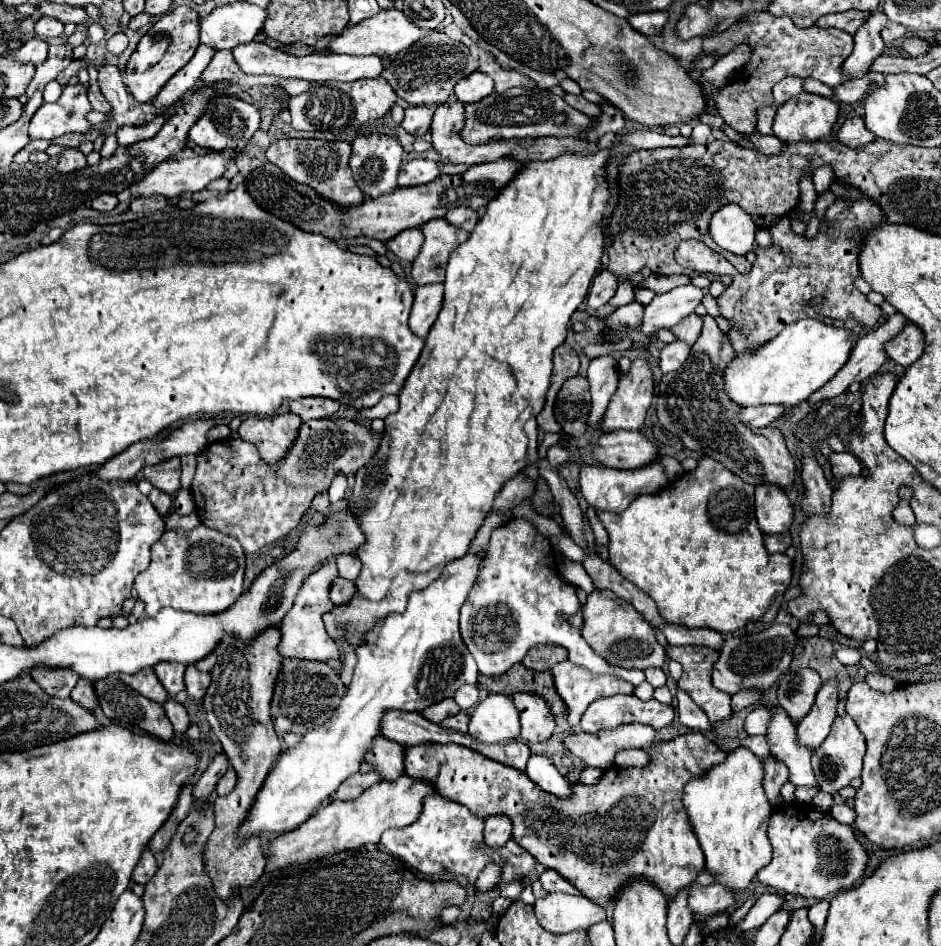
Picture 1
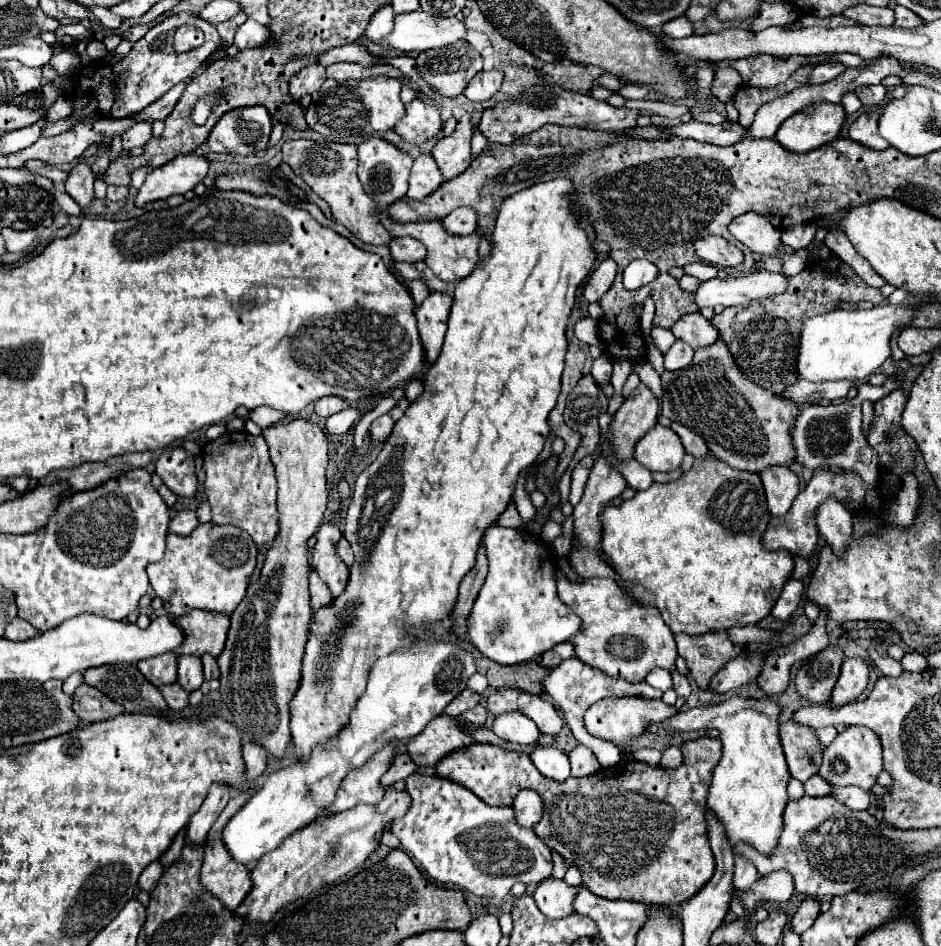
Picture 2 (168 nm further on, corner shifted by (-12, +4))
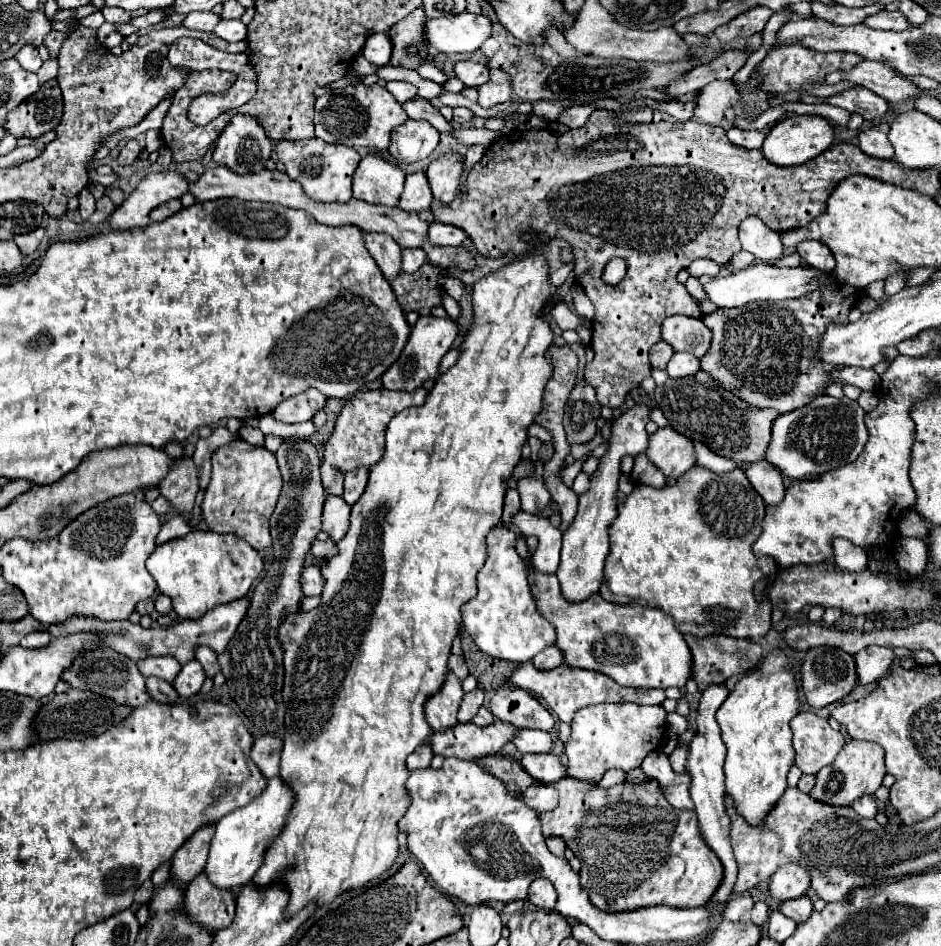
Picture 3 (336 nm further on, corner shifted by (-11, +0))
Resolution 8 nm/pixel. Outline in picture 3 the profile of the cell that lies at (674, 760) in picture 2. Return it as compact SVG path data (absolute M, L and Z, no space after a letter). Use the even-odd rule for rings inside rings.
M714 684L714 686L708 686L702 692L698 714L696 714L698 734L690 742L690 752L688 752L688 760L686 760L686 772L692 778L690 796L692 796L694 810L696 810L696 816L698 816L700 834L706 840L706 844L716 852L716 856L720 858L720 862L724 866L722 884L718 886L718 890L714 892L710 902L704 906L706 910L716 910L718 906L724 906L730 900L734 878L736 878L736 862L734 862L734 854L730 850L730 816L726 814L726 806L724 806L724 770L722 770L722 764L724 764L724 756L726 756L726 746L720 738L720 728L714 720L716 710L722 706L722 702L728 698L728 694L730 692L728 692L726 684Z

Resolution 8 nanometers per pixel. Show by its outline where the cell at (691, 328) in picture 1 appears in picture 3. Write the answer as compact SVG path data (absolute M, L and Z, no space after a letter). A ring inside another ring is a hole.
M670 316L662 324L662 340L674 350L684 350L696 358L702 358L712 344L712 332L700 318Z

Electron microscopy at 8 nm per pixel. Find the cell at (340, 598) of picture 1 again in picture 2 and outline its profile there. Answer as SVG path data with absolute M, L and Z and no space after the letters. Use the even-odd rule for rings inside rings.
M333 520L323 522L317 532L317 544L313 548L313 568L335 596L343 592L343 584L347 584L347 568L349 568L335 554L335 542L339 542L341 536L343 532L339 524L335 524Z

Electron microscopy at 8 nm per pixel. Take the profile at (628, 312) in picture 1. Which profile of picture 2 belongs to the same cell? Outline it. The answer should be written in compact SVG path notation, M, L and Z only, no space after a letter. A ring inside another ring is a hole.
M653 328L651 338L661 354L665 354L671 348L671 344L675 342L675 336L671 334L671 330L665 330L665 328Z

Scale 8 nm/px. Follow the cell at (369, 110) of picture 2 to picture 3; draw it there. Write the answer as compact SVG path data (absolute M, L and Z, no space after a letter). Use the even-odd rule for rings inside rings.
M348 84L338 88L314 104L314 126L316 136L330 144L344 144L352 148L376 148L386 150L390 146L390 132L394 126L400 126L408 120L402 106L394 100L394 96L380 84L364 86L364 84Z

